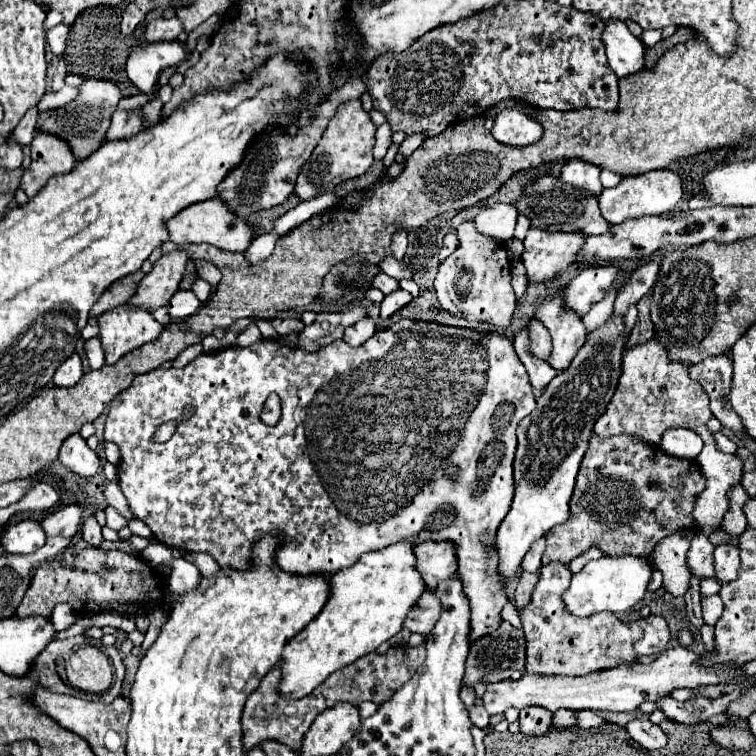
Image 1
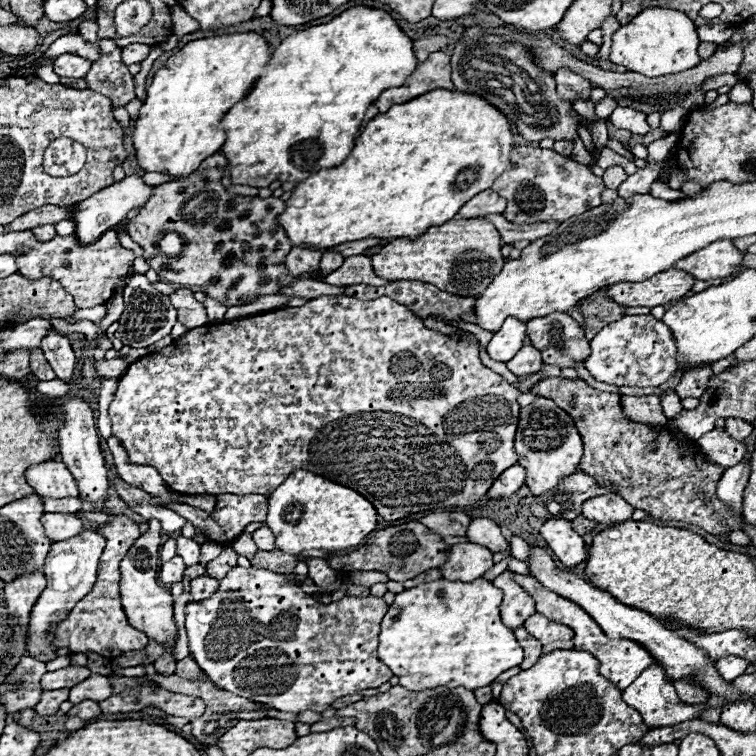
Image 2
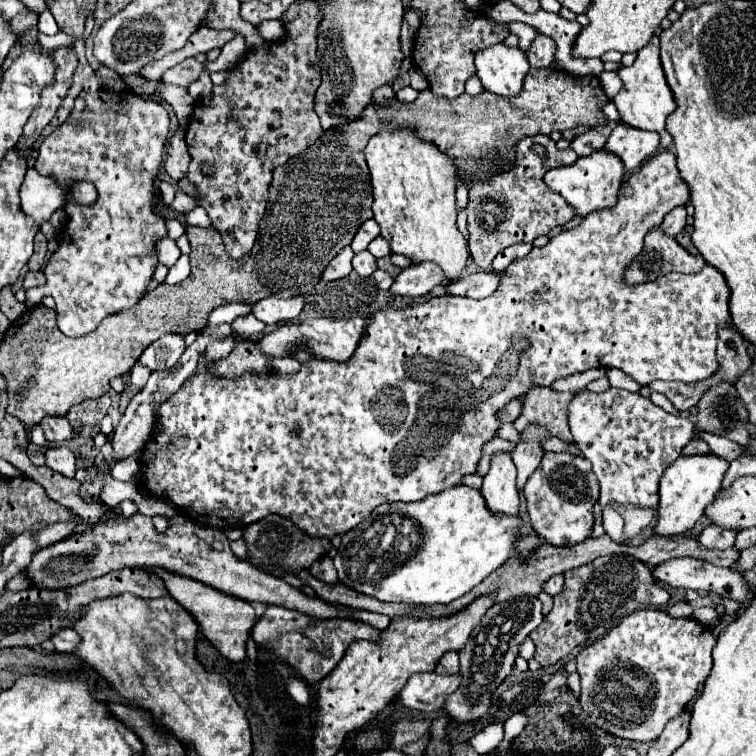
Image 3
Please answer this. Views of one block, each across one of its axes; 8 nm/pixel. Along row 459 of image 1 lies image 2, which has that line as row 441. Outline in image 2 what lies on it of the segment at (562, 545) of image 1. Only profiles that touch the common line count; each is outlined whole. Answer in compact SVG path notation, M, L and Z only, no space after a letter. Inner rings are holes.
M560 376L544 378L536 382L530 392L554 400L574 418L574 424L584 440L584 456L578 468L594 476L598 482L602 480L602 484L616 486L618 494L634 508L646 510L652 518L696 524L710 534L722 536L720 540L726 540L726 526L732 530L742 528L732 510L716 498L716 484L724 470L708 462L696 444L682 444L670 434L670 430L666 438L664 426L644 426L626 420L618 394L590 388L584 380ZM698 488L710 496L712 504L698 498Z

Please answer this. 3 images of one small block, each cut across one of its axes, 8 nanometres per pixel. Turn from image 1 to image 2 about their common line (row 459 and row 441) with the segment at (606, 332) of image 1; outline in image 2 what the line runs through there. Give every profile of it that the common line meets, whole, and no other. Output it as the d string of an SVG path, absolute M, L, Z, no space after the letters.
M538 396L530 406L520 410L520 422L516 432L516 452L518 464L526 468L526 486L534 496L542 496L556 488L564 476L578 470L582 458L582 438L572 422L572 418L558 408L552 400Z

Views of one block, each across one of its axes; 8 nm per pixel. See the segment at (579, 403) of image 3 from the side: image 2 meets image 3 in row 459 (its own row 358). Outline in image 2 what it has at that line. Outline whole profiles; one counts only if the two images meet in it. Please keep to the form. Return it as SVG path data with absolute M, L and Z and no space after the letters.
M652 314L624 316L622 320L602 328L590 340L590 356L584 366L598 382L632 388L658 388L676 374L674 336L670 328Z

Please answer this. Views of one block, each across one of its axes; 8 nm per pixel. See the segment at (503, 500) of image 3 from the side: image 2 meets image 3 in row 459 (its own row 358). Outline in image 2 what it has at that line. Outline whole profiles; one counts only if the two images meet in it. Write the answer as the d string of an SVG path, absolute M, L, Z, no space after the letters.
M508 318L502 324L502 328L498 332L494 332L486 352L490 354L490 358L494 358L498 362L508 362L522 348L524 338L526 338L526 324L516 318Z

